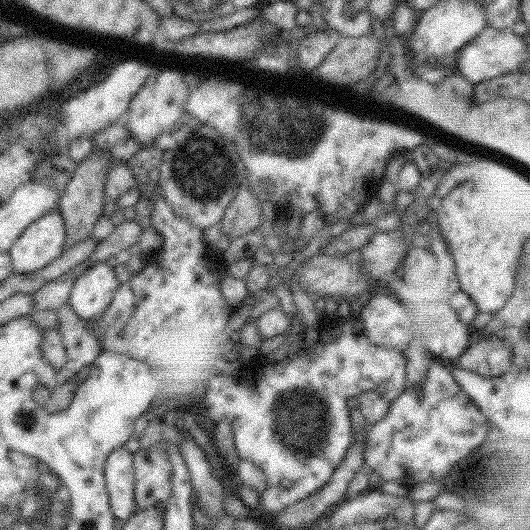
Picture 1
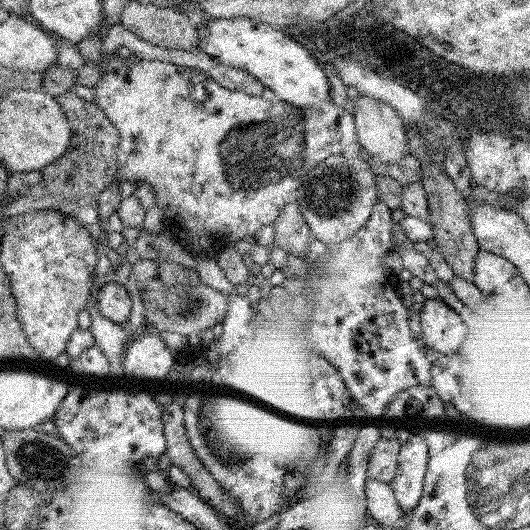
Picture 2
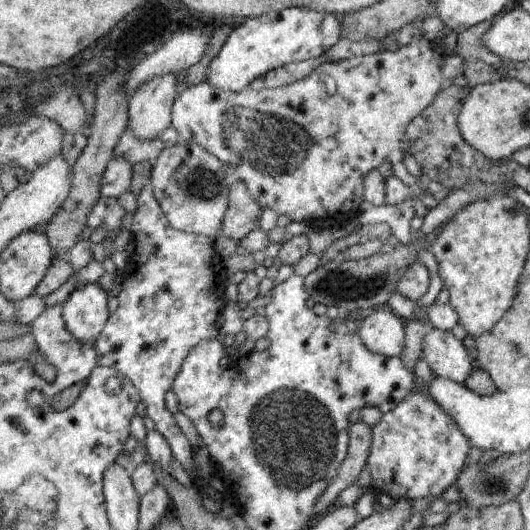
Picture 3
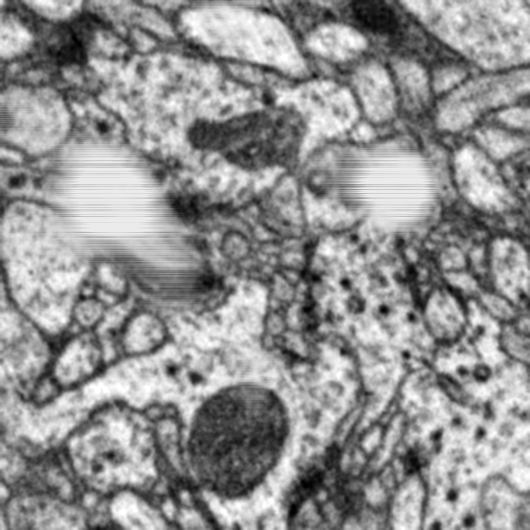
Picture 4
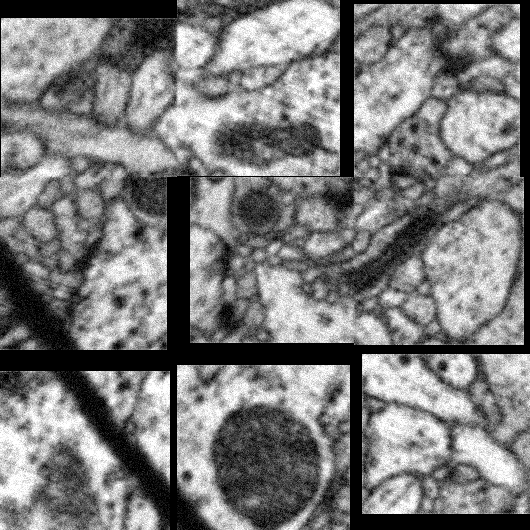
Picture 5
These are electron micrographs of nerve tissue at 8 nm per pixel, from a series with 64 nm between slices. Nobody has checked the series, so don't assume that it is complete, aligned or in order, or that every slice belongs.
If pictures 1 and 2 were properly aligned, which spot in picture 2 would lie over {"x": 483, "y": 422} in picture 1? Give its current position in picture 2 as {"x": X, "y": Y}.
{"x": 53, "y": 411}

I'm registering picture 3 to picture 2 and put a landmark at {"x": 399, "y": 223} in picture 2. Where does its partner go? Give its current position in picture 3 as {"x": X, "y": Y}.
{"x": 130, "y": 209}

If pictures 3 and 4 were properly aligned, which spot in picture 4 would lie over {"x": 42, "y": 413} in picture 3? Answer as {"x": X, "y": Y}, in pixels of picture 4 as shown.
{"x": 487, "y": 413}

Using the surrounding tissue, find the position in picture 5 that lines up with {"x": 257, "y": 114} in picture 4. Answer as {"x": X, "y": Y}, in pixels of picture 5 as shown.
{"x": 248, "y": 119}

